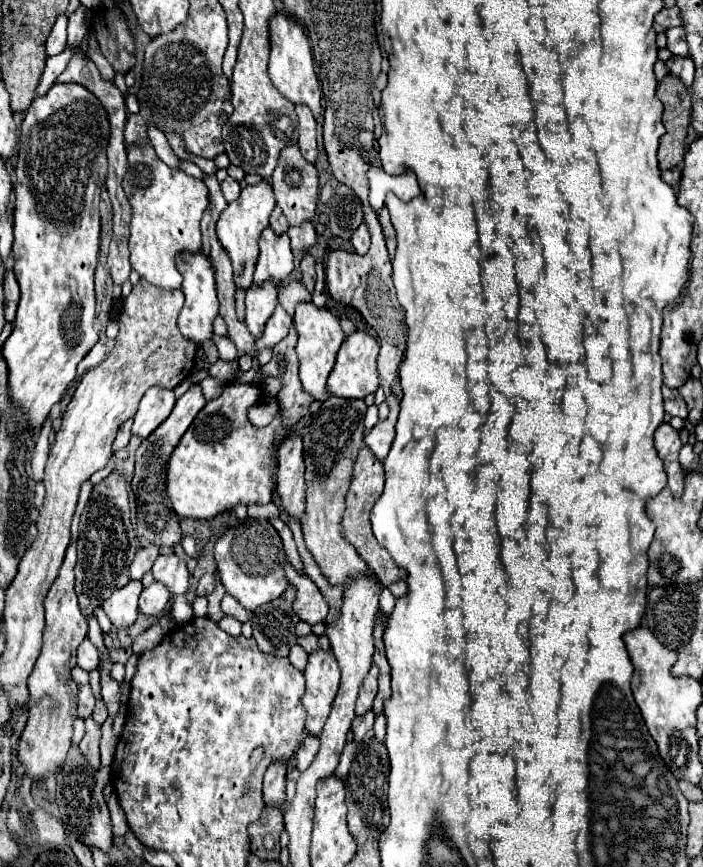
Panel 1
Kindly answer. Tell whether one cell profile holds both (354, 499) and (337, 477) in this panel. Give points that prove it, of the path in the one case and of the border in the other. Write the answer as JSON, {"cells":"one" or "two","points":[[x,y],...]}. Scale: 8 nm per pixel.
{"cells":"two","points":[[363,447],[355,458],[350,486],[345,494],[345,511],[342,515],[341,526],[343,536],[346,538]]}

